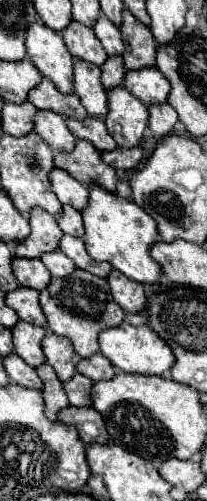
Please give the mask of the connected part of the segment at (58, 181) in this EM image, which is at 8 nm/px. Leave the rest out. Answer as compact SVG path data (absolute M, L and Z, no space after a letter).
M52 168L50 170L50 184L54 188L56 198L62 204L70 204L76 210L82 210L88 204L88 186L84 186L82 182L72 178L66 170Z

